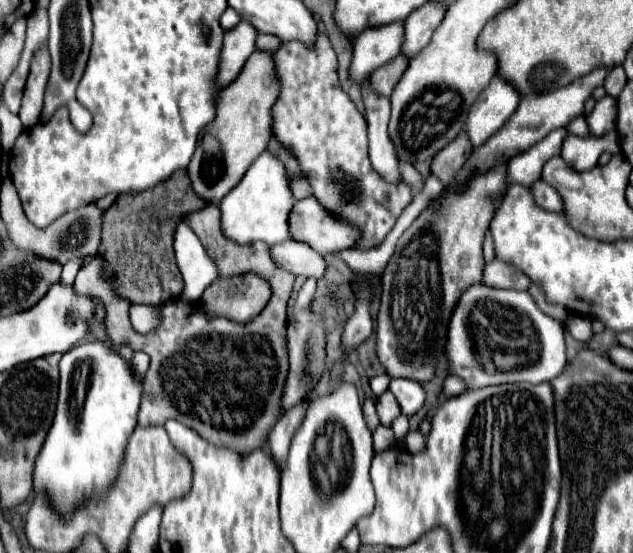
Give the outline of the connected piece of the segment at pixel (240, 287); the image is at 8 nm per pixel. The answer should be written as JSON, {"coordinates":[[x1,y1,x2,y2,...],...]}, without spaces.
{"coordinates":[[257,273,219,277,201,297,201,307,209,315,223,315,245,323,261,313,271,299,271,285]]}

